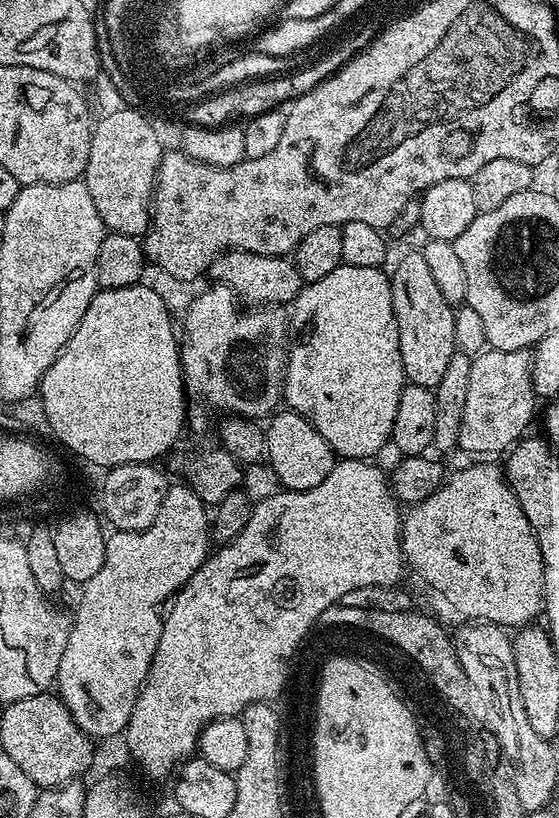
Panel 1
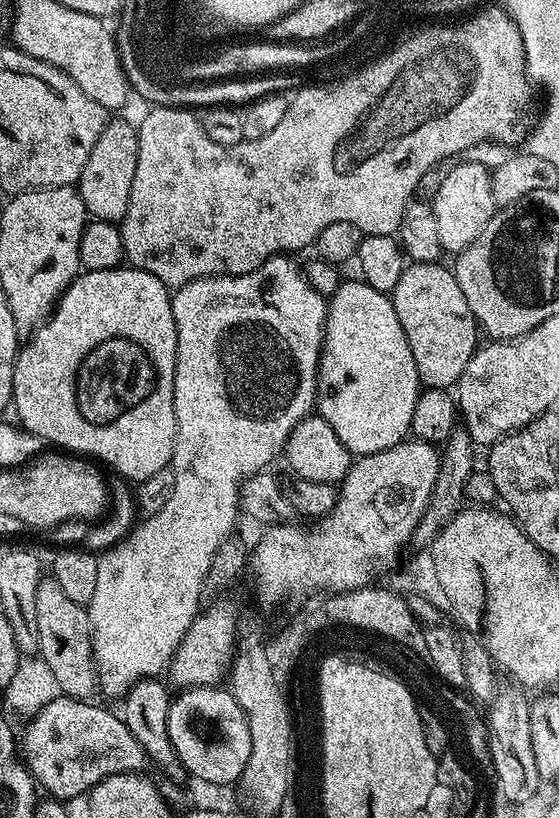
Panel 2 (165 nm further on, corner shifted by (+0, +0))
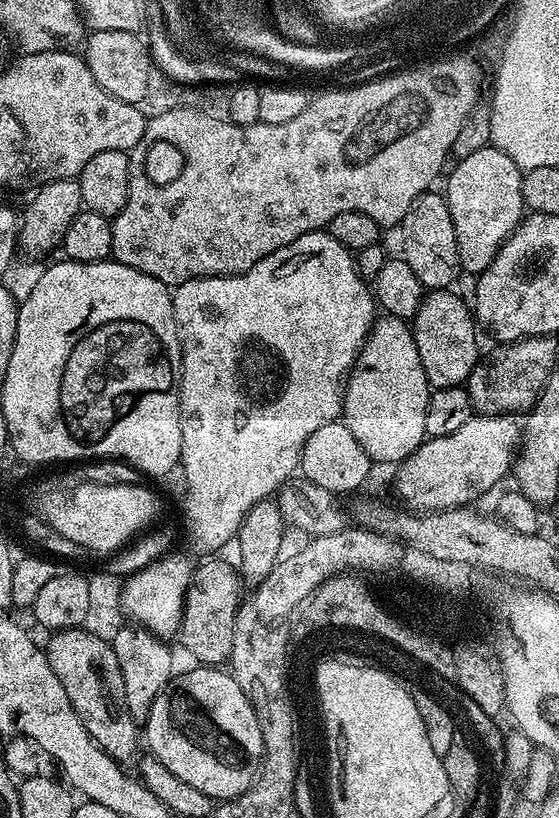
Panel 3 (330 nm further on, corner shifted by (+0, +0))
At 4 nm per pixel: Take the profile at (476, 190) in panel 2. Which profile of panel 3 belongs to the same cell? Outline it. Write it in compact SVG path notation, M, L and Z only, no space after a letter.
M489 146L474 150L474 154L470 154L470 158L457 160L455 170L447 173L446 179L448 179L446 199L456 235L459 267L464 272L465 270L472 272L471 274L482 273L496 257L500 245L519 226L526 215L521 188L522 169L514 162L514 158L510 158L495 146Z

